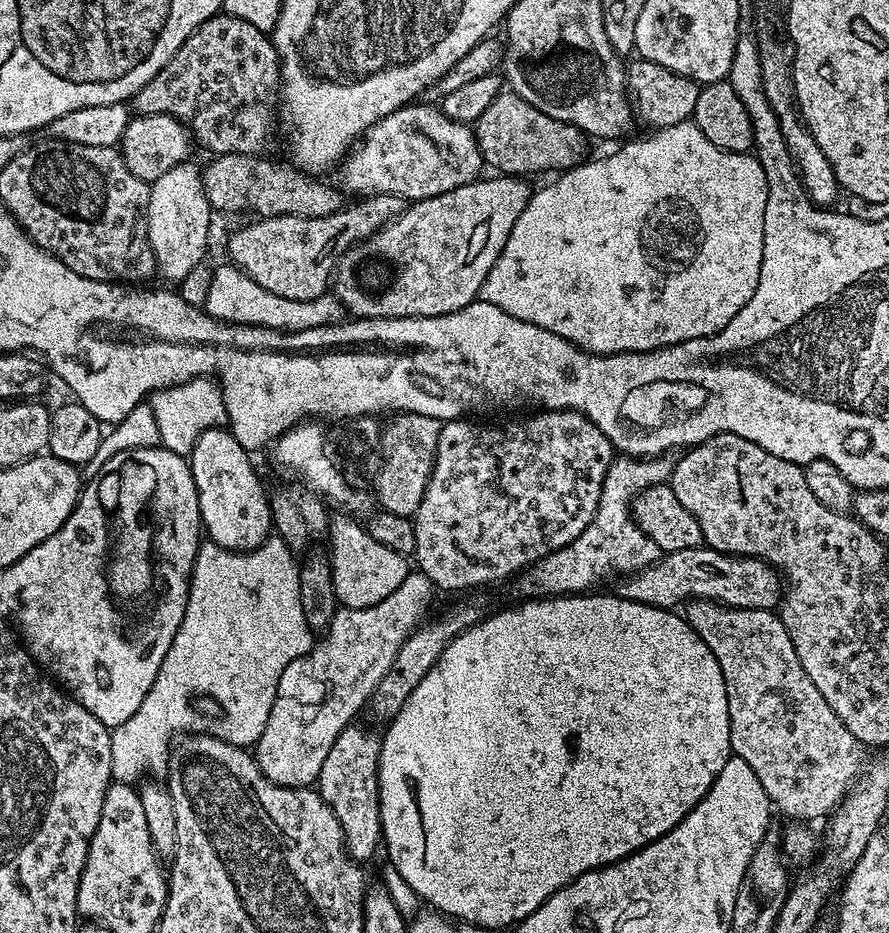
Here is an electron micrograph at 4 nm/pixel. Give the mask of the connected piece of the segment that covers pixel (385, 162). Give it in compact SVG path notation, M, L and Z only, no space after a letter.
M413 102L383 116L364 133L343 159L339 183L345 193L357 192L360 198L394 194L415 202L470 183L481 175L480 166L476 133L469 125L450 119L431 103Z

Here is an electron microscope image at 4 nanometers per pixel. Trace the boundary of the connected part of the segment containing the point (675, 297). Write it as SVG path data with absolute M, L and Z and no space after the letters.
M691 120L648 135L652 136L632 140L609 156L600 156L597 160L588 158L576 168L561 171L553 184L546 185L541 192L540 189L533 191L526 210L522 210L518 222L514 222L514 230L510 230L510 238L506 238L506 246L486 278L482 299L498 306L498 310L506 310L506 314L514 314L514 318L522 322L534 322L534 326L542 326L585 352L594 352L598 356L615 352L649 352L690 338L717 336L726 322L750 302L750 294L754 294L758 286L758 274L762 270L762 218L766 214L768 193L766 174L755 155L727 152L714 146L714 142L709 142Z

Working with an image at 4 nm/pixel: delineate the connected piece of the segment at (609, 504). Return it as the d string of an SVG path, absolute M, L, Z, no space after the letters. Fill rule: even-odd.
M672 454L647 458L617 455L606 470L598 508L590 526L586 526L586 530L582 530L582 534L578 534L570 546L562 546L562 550L531 564L515 577L514 583L521 597L548 598L584 594L611 576L631 576L634 572L641 572L646 565L658 562L662 555L658 542L654 542L654 538L650 538L637 526L630 505L632 497L642 494L650 486L671 481L676 462L677 457Z

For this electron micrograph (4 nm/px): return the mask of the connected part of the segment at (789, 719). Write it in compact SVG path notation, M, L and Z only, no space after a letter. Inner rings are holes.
M712 600L687 601L682 615L688 625L696 631L698 638L702 638L706 646L710 646L710 654L718 658L718 666L726 682L726 698L730 710L730 742L733 753L738 758L742 758L742 762L748 763L754 769L754 774L758 774L758 782L762 782L762 790L766 790L769 800L772 801L773 809L777 813L785 812L786 815L793 816L791 819L796 822L812 822L808 820L816 820L819 816L831 817L865 767L866 748L865 745L858 742L858 738L854 738L854 734L850 734L850 730L846 730L846 726L842 726L842 718L838 718L838 714L830 710L826 698L818 694L818 686L814 686L814 682L810 682L810 677L806 675L806 670L802 670L802 662L798 662L798 654L794 654L794 642L790 642L790 634L786 634L786 626L780 621L779 615L767 608L728 608L725 604L715 604Z

